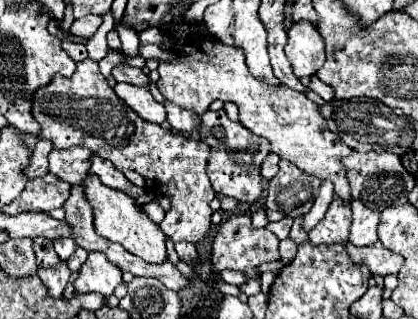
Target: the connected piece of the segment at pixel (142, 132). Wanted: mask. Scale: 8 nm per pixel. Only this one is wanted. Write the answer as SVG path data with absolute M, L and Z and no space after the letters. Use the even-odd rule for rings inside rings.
M84 59L76 63L76 71L70 79L58 75L50 85L40 87L34 93L32 113L40 123L40 139L52 141L54 149L84 145L94 155L108 159L118 171L140 173L146 179L146 189L154 191L156 197L170 195L172 207L160 223L160 229L174 243L198 243L208 235L212 225L212 209L208 203L214 199L214 189L206 175L210 147L204 141L186 139L160 125L146 123L146 119L118 99L96 61ZM66 119L72 121L66 125Z

